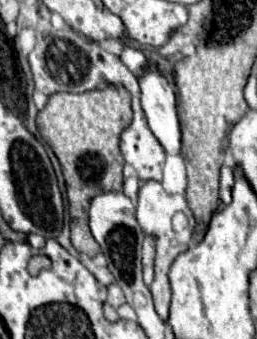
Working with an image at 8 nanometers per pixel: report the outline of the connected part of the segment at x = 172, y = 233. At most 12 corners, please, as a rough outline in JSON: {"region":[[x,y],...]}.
{"region":[[161,182],[139,188],[137,222],[157,240],[155,312],[169,318],[169,268],[189,248],[195,218]]}

